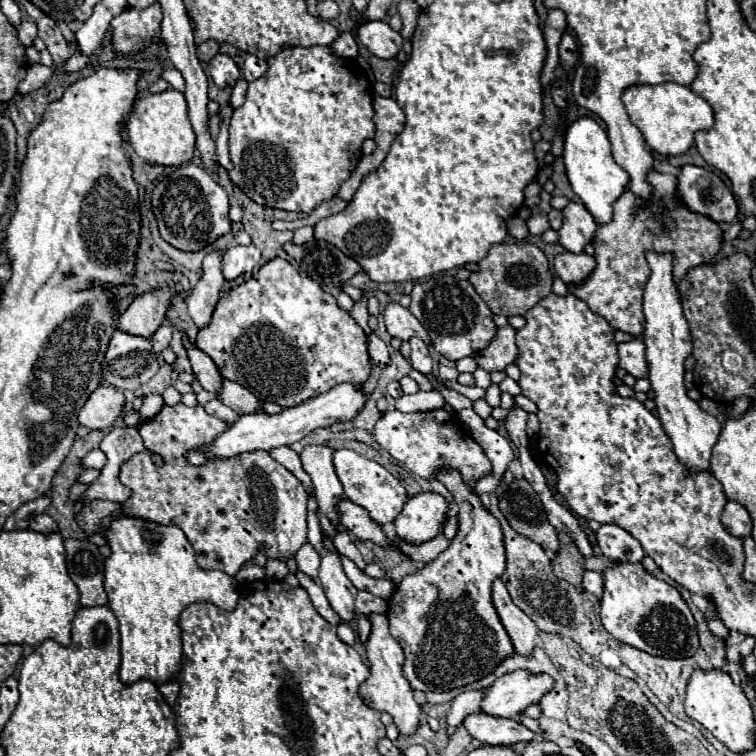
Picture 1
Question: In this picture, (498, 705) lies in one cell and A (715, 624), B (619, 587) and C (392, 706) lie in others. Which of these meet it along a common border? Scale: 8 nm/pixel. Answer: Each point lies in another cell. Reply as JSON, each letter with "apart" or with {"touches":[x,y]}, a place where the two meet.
{"A":"apart","B":"apart","C":"apart"}

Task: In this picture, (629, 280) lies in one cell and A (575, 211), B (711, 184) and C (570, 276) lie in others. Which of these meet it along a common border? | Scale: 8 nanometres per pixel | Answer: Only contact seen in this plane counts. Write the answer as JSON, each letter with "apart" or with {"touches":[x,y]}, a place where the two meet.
{"A":{"touches":[594,232]},"B":{"touches":[689,207]},"C":{"touches":[587,275]}}

